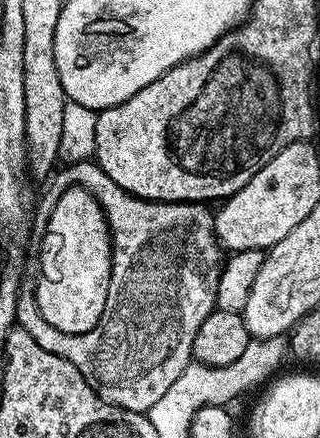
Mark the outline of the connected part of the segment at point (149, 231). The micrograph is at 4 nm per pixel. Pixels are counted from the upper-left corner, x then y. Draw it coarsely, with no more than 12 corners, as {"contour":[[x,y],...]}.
{"contour":[[93,159],[112,241],[98,325],[64,334],[22,287],[17,325],[104,401],[148,414],[217,304],[214,210],[145,201]]}

